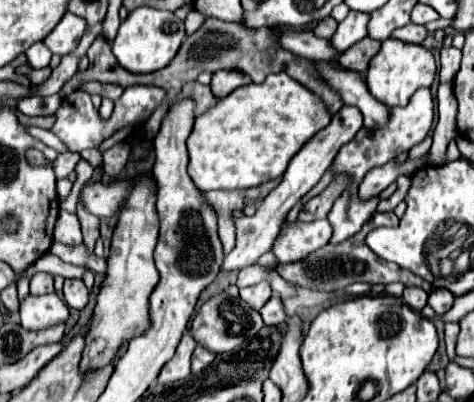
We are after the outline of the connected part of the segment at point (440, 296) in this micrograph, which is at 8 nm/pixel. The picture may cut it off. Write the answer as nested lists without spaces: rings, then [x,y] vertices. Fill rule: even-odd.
[[[434,288],[430,292],[430,296],[428,296],[428,306],[432,306],[438,316],[444,314],[444,312],[448,312],[452,308],[452,302],[454,302],[452,292],[448,292],[444,288]]]

